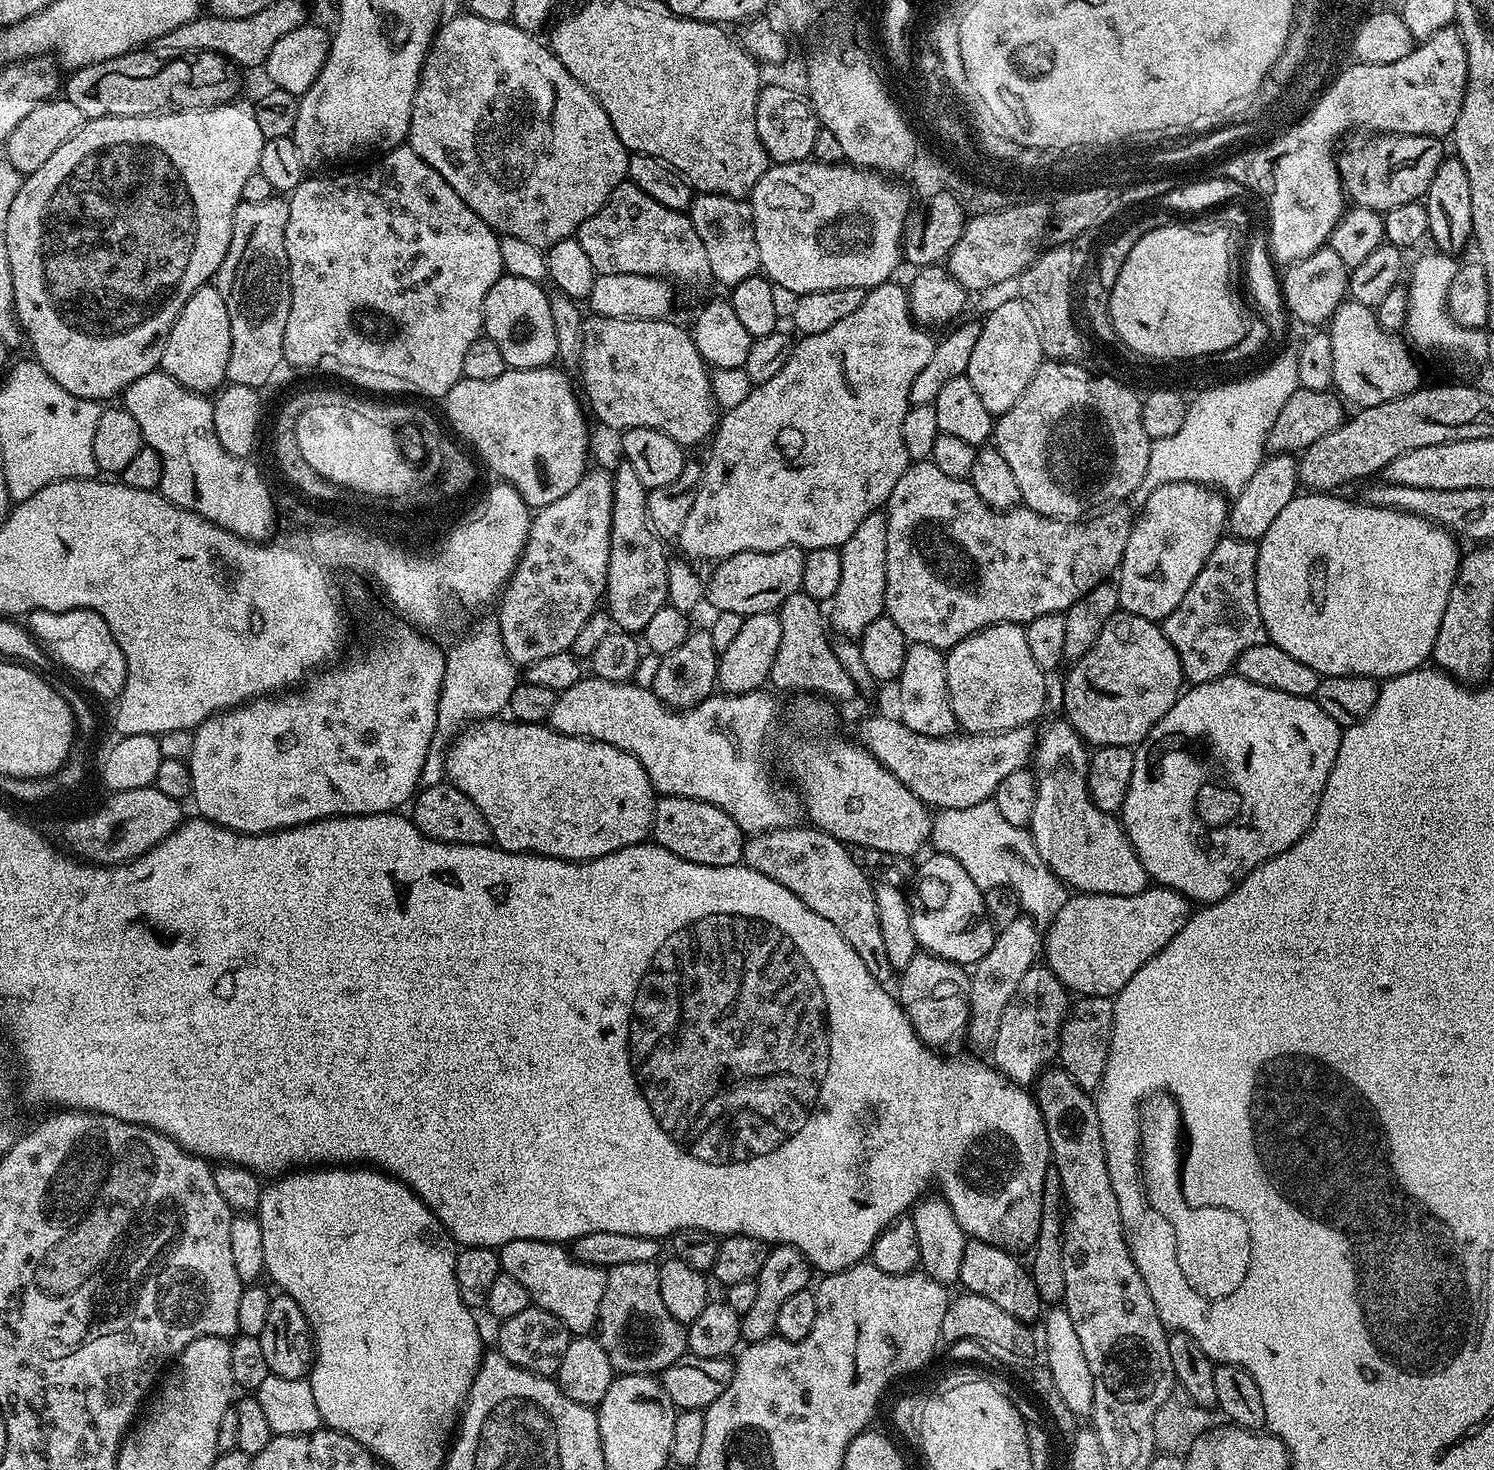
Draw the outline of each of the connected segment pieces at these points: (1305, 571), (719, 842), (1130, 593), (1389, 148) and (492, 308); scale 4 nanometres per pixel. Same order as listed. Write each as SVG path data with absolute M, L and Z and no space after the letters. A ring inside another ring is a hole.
M1298 494L1288 503L1286 510L1282 510L1282 514L1278 514L1278 518L1274 518L1274 522L1270 525L1270 530L1266 530L1266 534L1258 542L1258 551L1256 553L1256 589L1258 590L1258 610L1262 614L1262 622L1264 623L1267 639L1271 643L1277 644L1282 650L1286 650L1286 654L1291 654L1292 657L1298 658L1298 662L1306 662L1306 666L1310 666L1310 670L1314 670L1322 678L1325 676L1391 678L1398 674L1406 674L1415 668L1425 667L1432 655L1432 647L1438 638L1438 626L1442 626L1442 613L1446 611L1446 602L1450 598L1450 590L1454 586L1456 575L1460 569L1462 548L1459 548L1456 543L1458 543L1458 540L1453 533L1449 532L1447 528L1441 528L1440 525L1428 519L1427 516L1415 516L1409 512L1400 512L1396 508L1379 508L1377 504L1369 504L1367 502L1355 504L1352 500L1343 500L1340 494Z
M660 796L656 800L656 809L652 812L650 836L655 843L670 850L670 854L678 854L678 858L686 858L690 862L702 866L730 866L741 863L744 858L746 833L740 829L738 822L734 822L734 818L730 818L730 814L718 810L718 806L694 798Z
M1194 482L1163 484L1143 499L1144 509L1133 519L1132 533L1120 559L1118 604L1135 616L1163 622L1182 602L1198 578L1198 570L1206 566L1210 550L1225 535L1230 504L1217 489Z
M1352 134L1344 142L1344 149L1341 152L1339 149L1336 156L1336 168L1340 171L1340 183L1344 185L1347 199L1357 208L1369 208L1381 214L1394 210L1394 206L1420 200L1428 191L1434 170L1438 170L1438 166L1446 158L1446 152L1440 145L1443 143L1434 136Z
M505 274L490 286L490 294L486 294L482 332L502 350L508 368L543 368L557 359L558 334L554 334L549 293L542 288L534 281Z

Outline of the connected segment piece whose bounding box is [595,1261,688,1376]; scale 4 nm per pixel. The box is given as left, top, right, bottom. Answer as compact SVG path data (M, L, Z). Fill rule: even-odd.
M627 1262L625 1265L614 1265L606 1272L606 1290L602 1294L602 1302L598 1310L598 1320L595 1331L602 1350L606 1350L606 1358L610 1358L613 1373L625 1376L650 1376L663 1374L672 1364L676 1364L688 1352L688 1329L677 1320L660 1322L660 1334L656 1336L658 1342L650 1348L650 1354L644 1352L644 1267L646 1262Z

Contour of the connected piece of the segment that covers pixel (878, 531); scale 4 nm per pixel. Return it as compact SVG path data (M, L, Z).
M883 511L871 512L840 549L842 579L838 581L838 590L830 601L830 624L837 628L835 631L839 635L859 638L870 622L885 615L887 521L888 517Z

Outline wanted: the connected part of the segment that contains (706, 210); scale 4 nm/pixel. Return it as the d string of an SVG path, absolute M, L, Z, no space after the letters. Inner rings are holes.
M705 192L693 199L690 215L694 230L698 230L698 238L702 238L706 246L712 280L715 283L731 286L761 271L756 219L752 216L752 205L747 199Z

